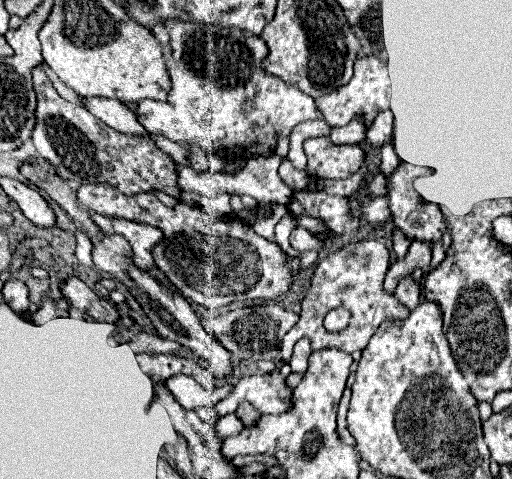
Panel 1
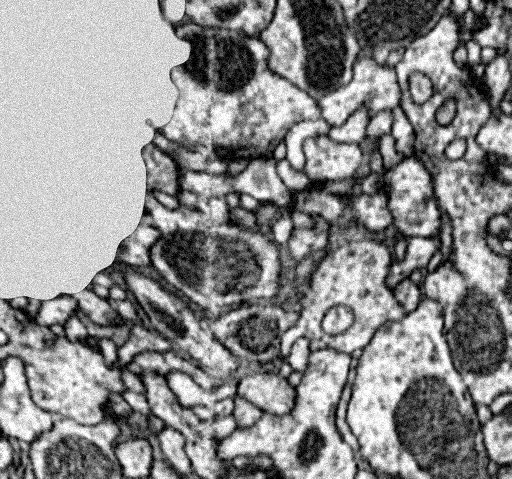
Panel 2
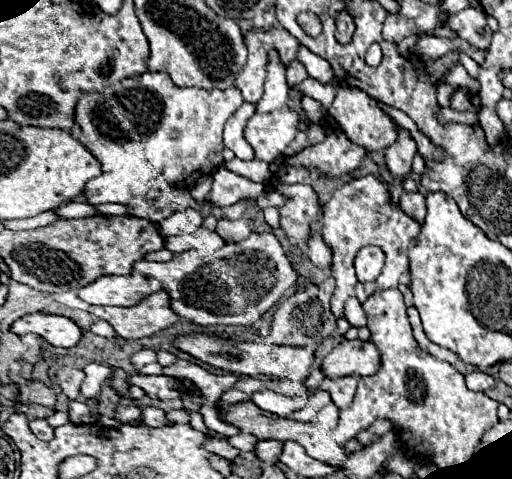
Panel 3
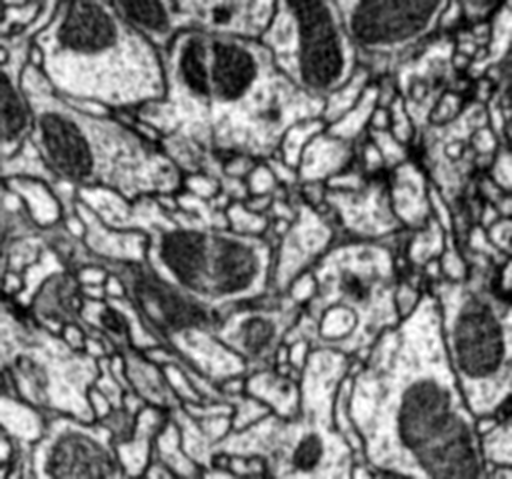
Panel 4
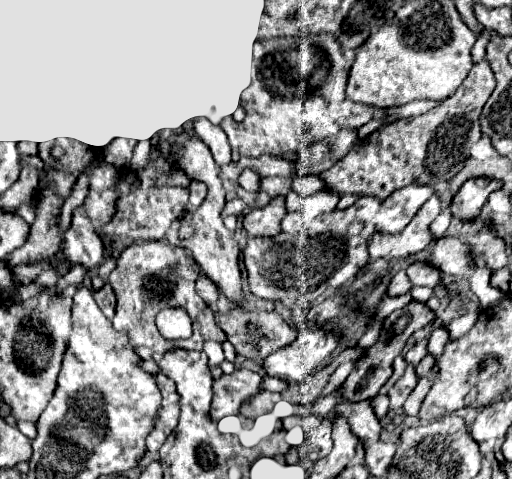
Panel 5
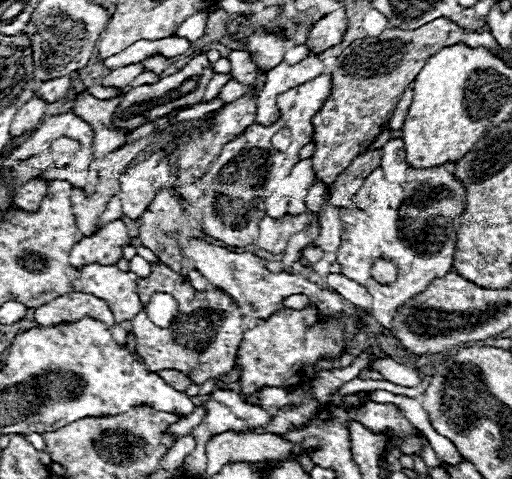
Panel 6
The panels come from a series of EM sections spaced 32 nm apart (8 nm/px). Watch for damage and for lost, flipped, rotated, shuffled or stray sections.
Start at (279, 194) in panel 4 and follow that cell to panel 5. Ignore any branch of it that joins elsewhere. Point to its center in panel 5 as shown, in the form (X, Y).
(249, 181)

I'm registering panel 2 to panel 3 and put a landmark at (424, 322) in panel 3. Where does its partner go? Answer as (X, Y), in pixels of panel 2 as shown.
(352, 400)

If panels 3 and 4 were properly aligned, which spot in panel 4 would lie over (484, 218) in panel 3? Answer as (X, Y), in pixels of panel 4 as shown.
(459, 346)

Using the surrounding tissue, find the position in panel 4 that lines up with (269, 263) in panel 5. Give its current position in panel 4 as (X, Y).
(242, 263)

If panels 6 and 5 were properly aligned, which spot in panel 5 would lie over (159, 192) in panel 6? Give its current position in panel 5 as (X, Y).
(290, 341)

